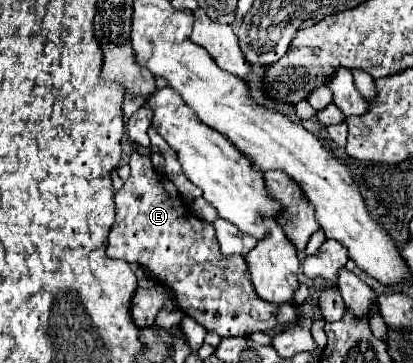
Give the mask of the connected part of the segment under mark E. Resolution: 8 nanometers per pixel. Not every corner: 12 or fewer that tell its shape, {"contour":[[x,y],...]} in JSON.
{"contour":[[132,151],[106,255],[220,337],[288,325],[244,257]]}

